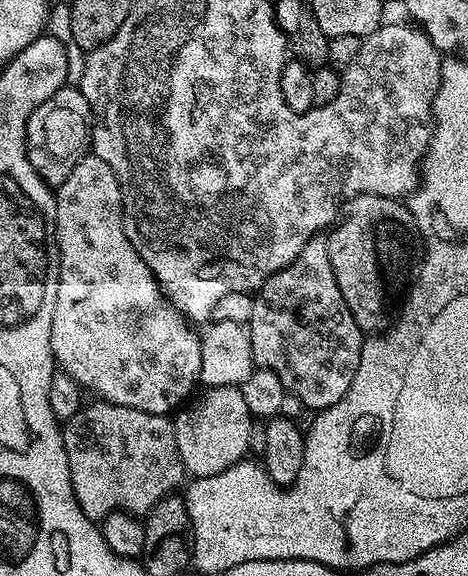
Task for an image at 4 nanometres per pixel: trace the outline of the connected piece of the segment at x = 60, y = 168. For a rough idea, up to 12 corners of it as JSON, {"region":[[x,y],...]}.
{"region":[[72,85],[30,113],[28,160],[53,189],[89,150],[92,106]]}

